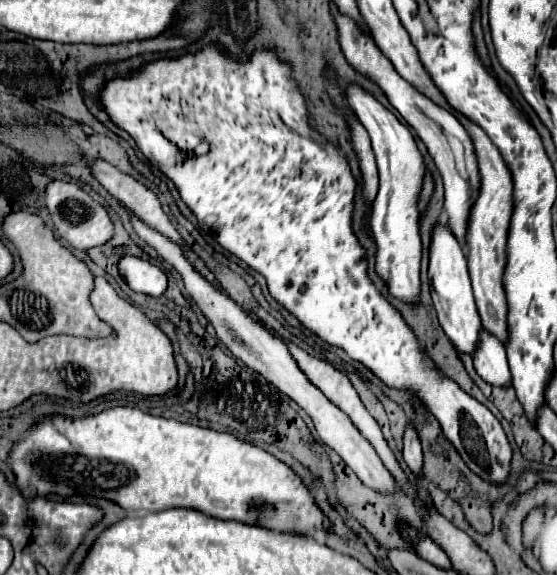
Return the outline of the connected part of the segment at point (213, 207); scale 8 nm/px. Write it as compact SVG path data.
M205 46L197 54L185 54L179 60L157 60L157 62L151 62L151 64L147 64L145 68L141 68L141 72L137 72L131 78L111 80L111 82L107 82L107 86L105 86L105 90L101 92L99 98L101 98L101 104L105 106L105 110L109 112L109 116L135 138L135 142L139 144L139 150L145 156L146 160L153 167L157 167L166 174L175 186L179 188L179 194L185 200L185 204L191 208L191 212L199 220L204 220L203 226L201 226L202 229L205 231L210 228L211 230L215 230L215 238L217 238L217 242L225 250L229 250L231 254L235 254L237 258L241 258L247 266L251 266L257 272L261 272L267 278L269 292L271 292L271 296L277 302L281 302L287 310L291 310L309 330L313 330L325 342L343 348L353 360L359 360L365 366L369 366L387 386L401 388L401 390L413 390L423 400L423 404L435 414L435 418L439 420L439 424L443 428L443 434L457 448L457 452L461 454L461 458L469 466L469 470L475 472L479 478L483 478L489 484L503 486L507 482L509 474L511 474L511 458L513 458L513 452L511 452L511 444L509 444L509 440L507 440L507 436L505 436L499 420L481 402L477 402L475 398L471 398L469 394L465 394L453 380L445 378L435 368L435 364L429 364L427 362L427 356L423 352L419 352L419 344L417 344L417 338L415 338L413 330L405 324L405 320L401 318L401 314L377 292L377 288L373 286L373 282L367 278L365 250L361 248L361 244L357 242L357 238L351 232L351 210L353 210L353 204L351 202L353 202L353 194L355 194L355 178L351 176L349 166L347 166L347 160L345 160L343 152L339 150L339 146L329 144L325 140L325 136L321 136L319 132L315 132L315 130L309 128L309 122L307 122L309 112L307 112L307 106L305 106L305 98L297 90L297 86L295 86L295 82L291 80L289 74L291 74L291 68L287 64L283 64L281 60L277 60L277 54L271 52L271 50L257 50L251 56L249 62L239 64L231 56L227 56L221 50L221 46Z

